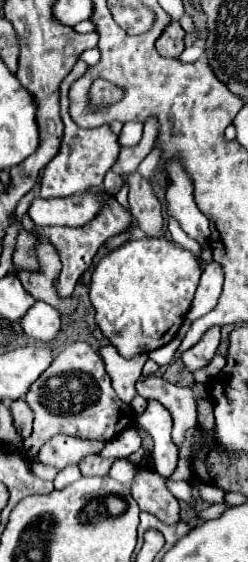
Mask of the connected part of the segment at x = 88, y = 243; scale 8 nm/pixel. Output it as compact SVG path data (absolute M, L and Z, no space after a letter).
M114 199L114 203L110 203L110 207L106 207L106 211L98 215L98 219L94 219L94 223L86 223L86 227L40 227L38 233L58 249L58 255L62 261L62 273L58 277L58 291L62 291L62 295L72 295L76 281L90 267L94 255L106 243L106 239L126 231L130 225L132 225L132 215L126 209L122 209L120 203Z

